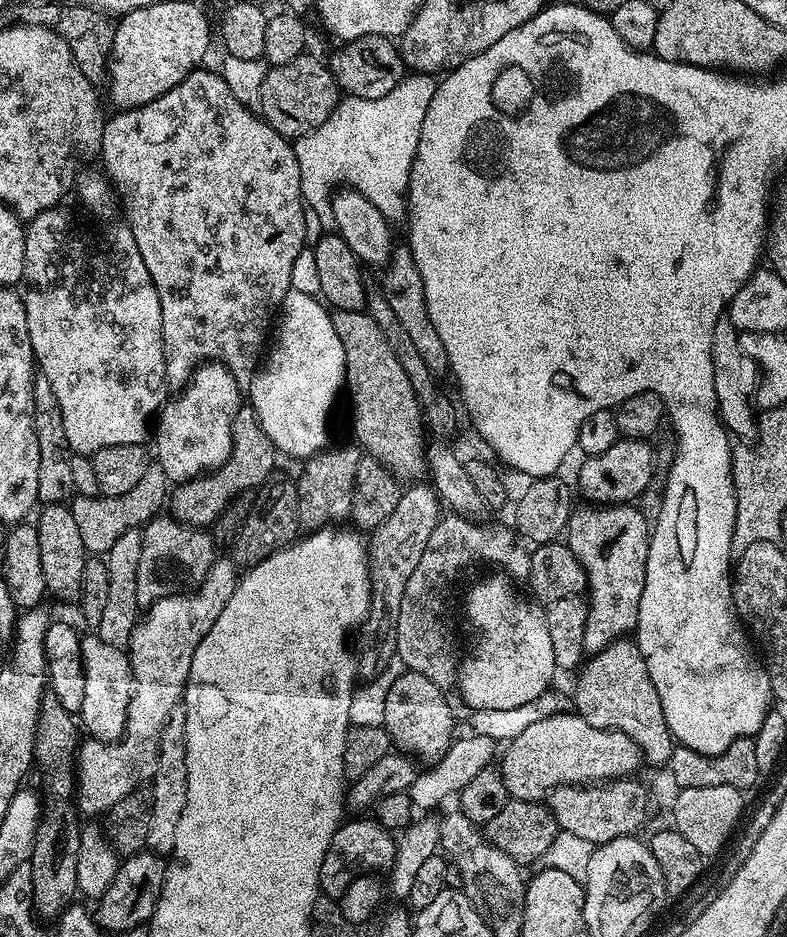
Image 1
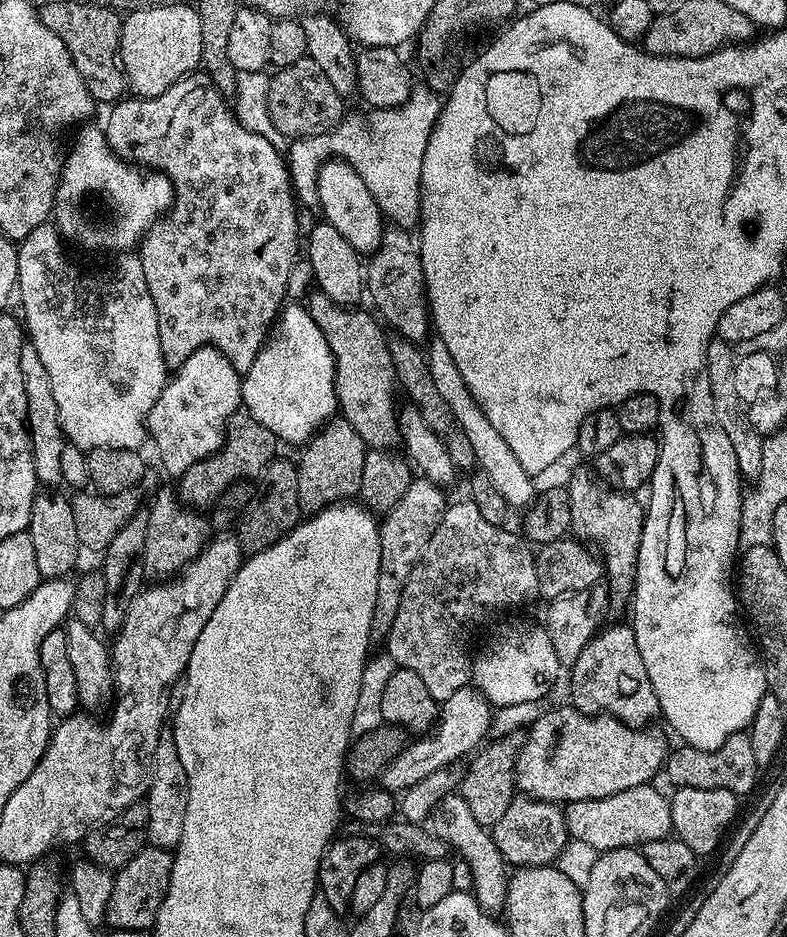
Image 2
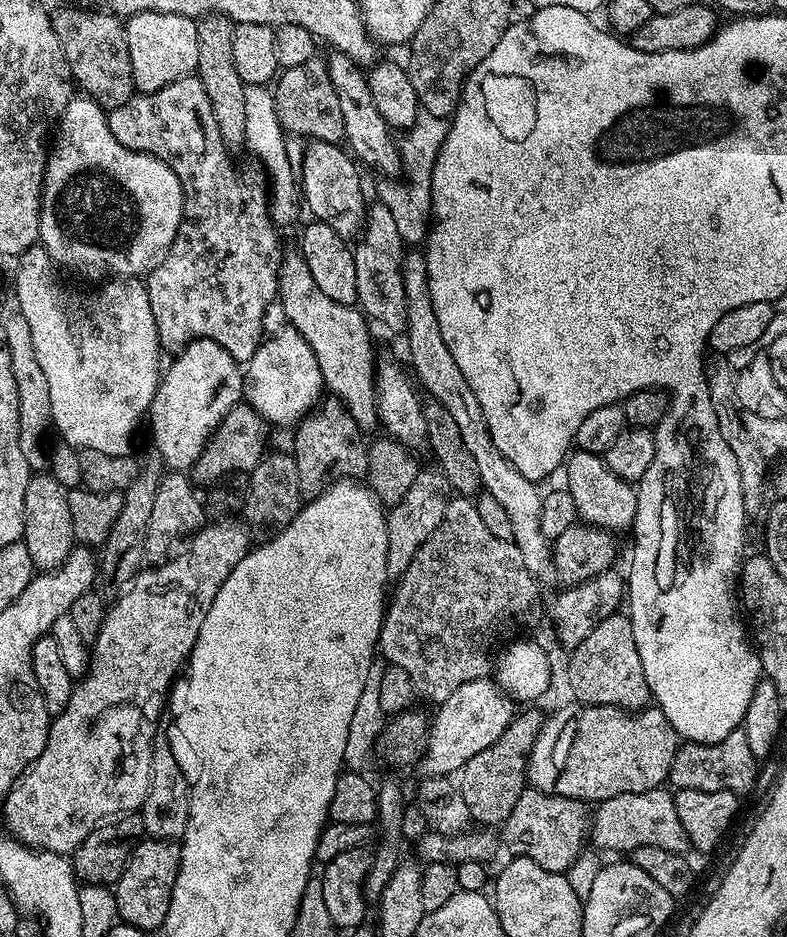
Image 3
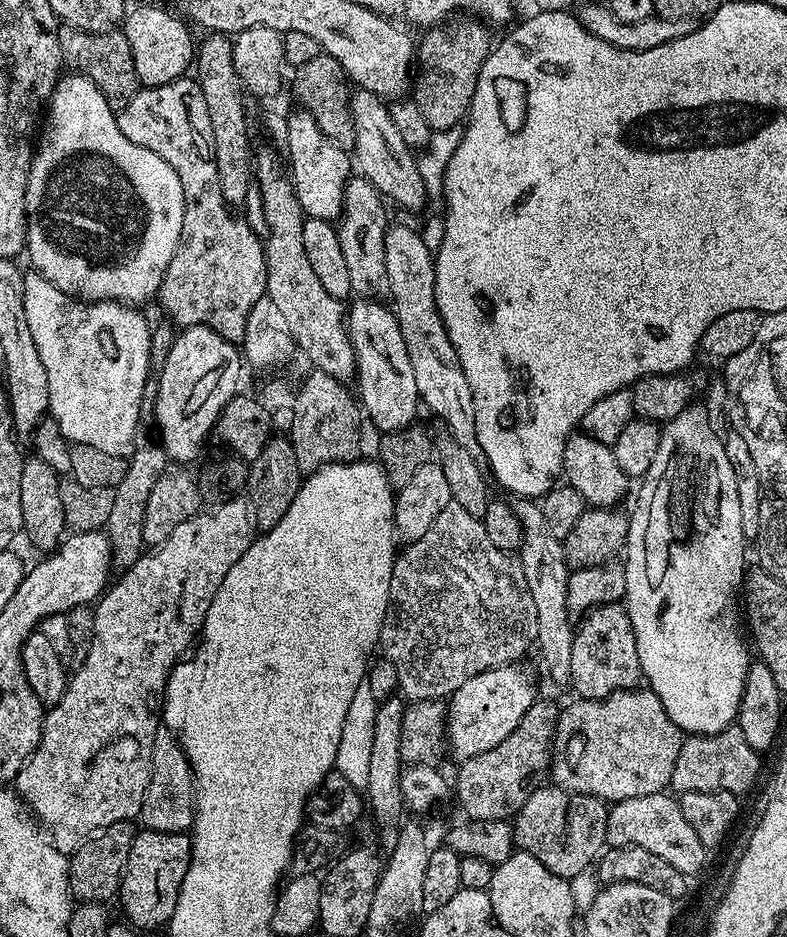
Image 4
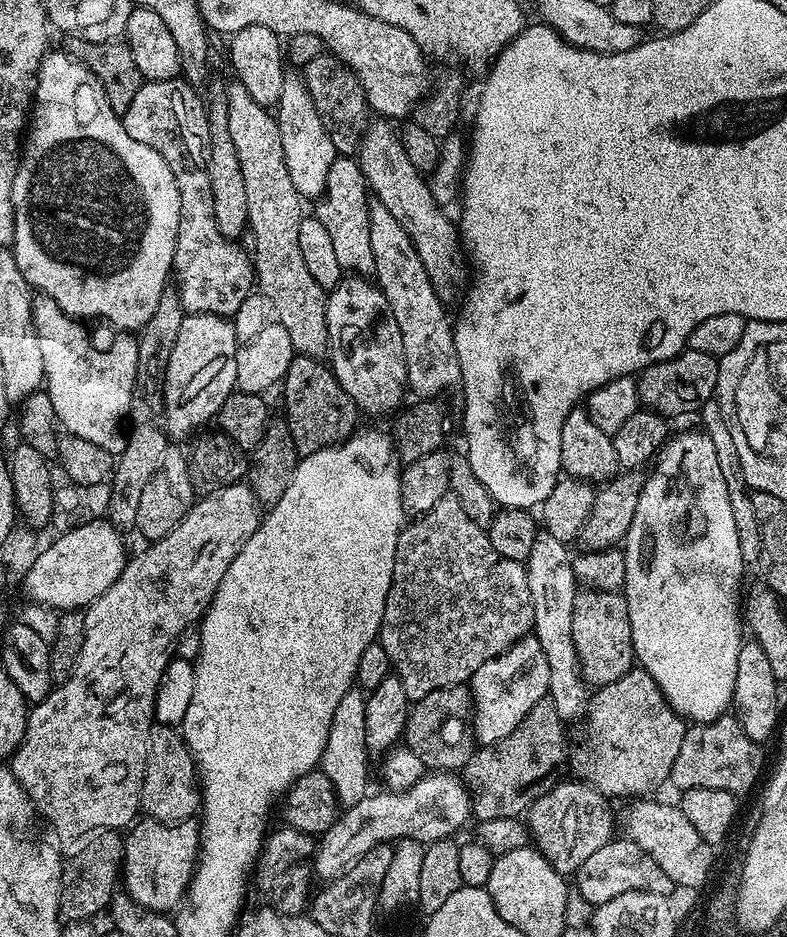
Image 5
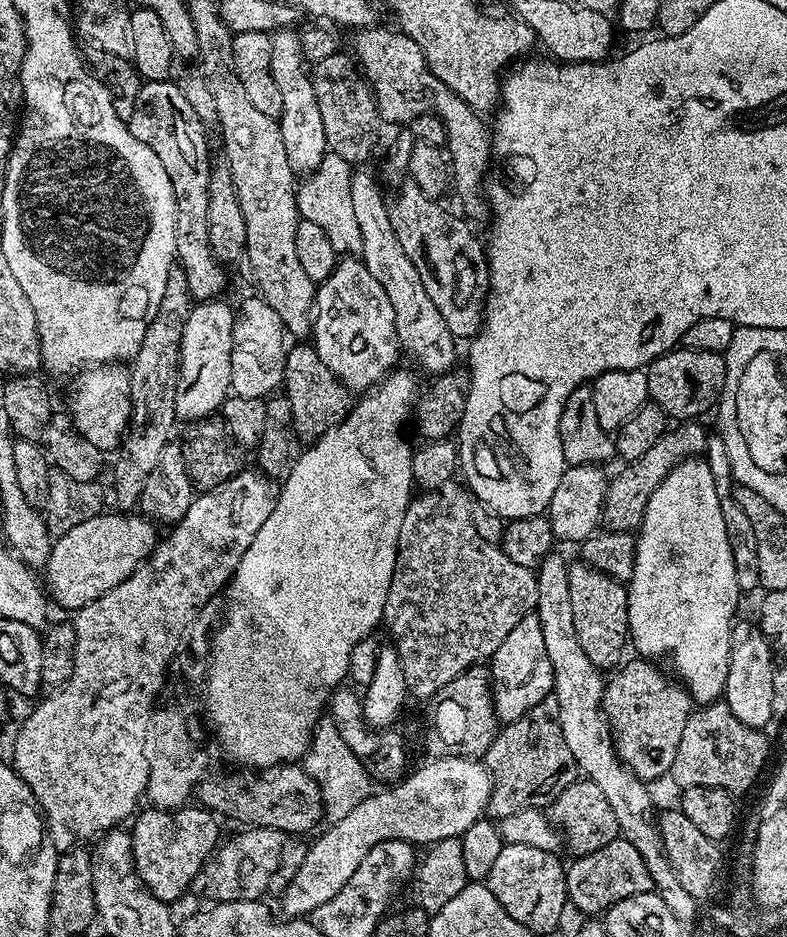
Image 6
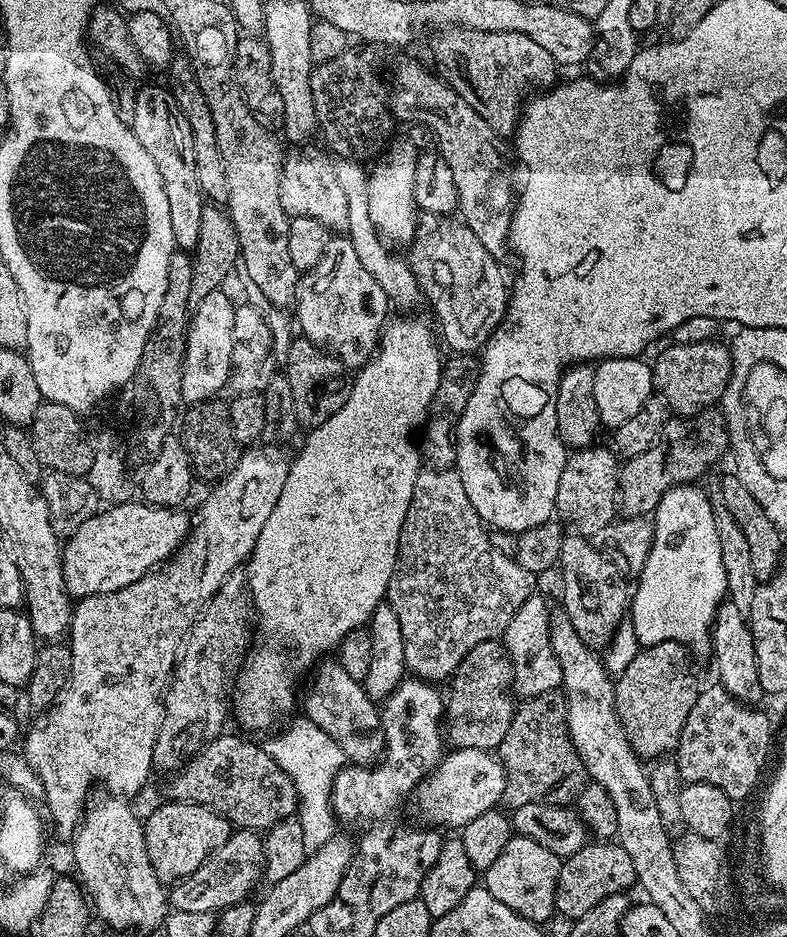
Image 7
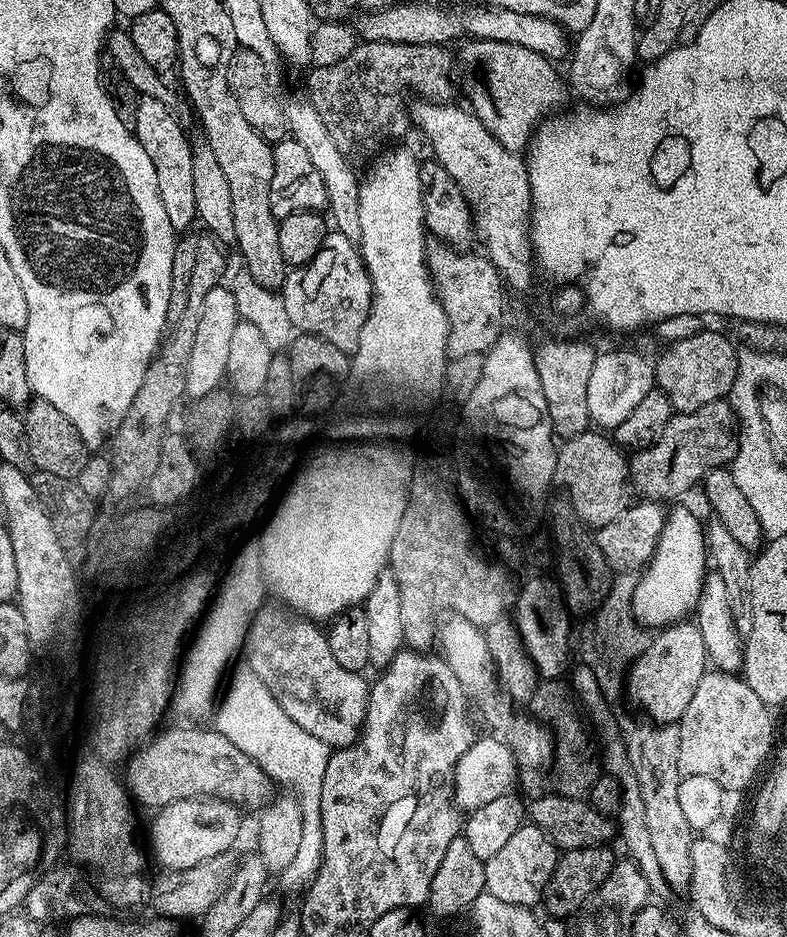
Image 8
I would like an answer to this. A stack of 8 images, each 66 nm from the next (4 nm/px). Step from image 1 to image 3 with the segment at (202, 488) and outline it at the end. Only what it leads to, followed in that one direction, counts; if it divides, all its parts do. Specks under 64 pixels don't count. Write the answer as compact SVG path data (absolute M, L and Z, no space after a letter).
M247 402L235 404L226 414L226 418L222 418L219 426L212 431L212 437L206 442L202 454L198 454L198 458L193 462L190 469L191 479L197 485L211 486L225 476L231 476L233 472L251 473L269 451L268 431L270 425L260 417L258 410L251 408Z

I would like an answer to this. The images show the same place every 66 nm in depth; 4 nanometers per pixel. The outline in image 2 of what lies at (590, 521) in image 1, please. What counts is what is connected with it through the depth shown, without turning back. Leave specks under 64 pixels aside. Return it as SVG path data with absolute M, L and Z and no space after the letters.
M591 467L588 468L574 469L572 477L566 481L570 494L570 532L575 539L594 545L604 565L611 599L627 601L632 595L632 585L636 583L638 546L646 508L641 501L639 504L635 500L635 495L608 487Z

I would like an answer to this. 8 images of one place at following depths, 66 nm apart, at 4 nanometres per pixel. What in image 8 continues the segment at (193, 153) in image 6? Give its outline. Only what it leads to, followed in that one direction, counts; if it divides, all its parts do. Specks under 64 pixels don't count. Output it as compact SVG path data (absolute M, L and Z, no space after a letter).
M140 96L136 101L134 131L136 141L142 150L146 150L146 154L150 154L150 162L154 162L154 174L158 174L158 194L162 198L162 207L166 209L166 218L170 218L173 229L188 230L197 215L194 206L192 140L184 133L187 132L185 125L162 102L158 102L158 98Z

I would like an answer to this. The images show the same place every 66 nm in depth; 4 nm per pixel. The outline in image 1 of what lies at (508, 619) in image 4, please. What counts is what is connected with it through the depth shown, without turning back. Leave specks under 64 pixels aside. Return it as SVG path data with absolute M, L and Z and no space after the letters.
M455 514L445 515L438 522L438 526L434 526L434 534L430 534L430 542L426 542L426 550L422 550L422 558L418 562L418 566L414 570L414 574L410 574L410 582L406 582L406 590L402 594L402 606L398 606L398 630L396 631L396 656L402 663L404 663L405 669L409 672L417 672L422 674L425 678L430 678L430 682L434 682L434 686L443 688L445 690L451 689L452 684L455 685L458 680L458 655L452 649L452 640L448 637L448 628L444 625L444 595L448 592L448 587L459 578L460 572L467 570L471 564L497 564L497 569L503 570L507 575L511 576L513 581L524 582L527 581L530 574L530 562L532 561L532 548L527 540L516 531L515 527L508 526L508 528L499 528L496 524L480 524L484 522L477 522L475 519L458 516Z

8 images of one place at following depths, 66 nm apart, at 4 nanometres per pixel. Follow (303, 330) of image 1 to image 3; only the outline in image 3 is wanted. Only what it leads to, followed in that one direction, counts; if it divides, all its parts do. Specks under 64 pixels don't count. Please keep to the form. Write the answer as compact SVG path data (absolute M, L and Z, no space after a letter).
M285 326L266 340L257 343L247 357L248 368L246 364L242 372L243 399L251 408L258 410L260 417L268 421L269 425L292 426L303 420L320 403L325 391L322 370L318 366L318 358L314 358L314 350L310 350L306 338L302 338L296 328Z

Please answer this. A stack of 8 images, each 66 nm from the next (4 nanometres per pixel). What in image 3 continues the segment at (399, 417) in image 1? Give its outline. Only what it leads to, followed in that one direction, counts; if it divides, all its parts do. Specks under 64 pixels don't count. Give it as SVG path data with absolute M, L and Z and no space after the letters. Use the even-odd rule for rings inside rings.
M285 251L280 262L278 303L284 308L284 319L306 338L318 366L322 370L325 389L341 400L350 410L361 432L368 434L377 427L376 418L376 366L378 355L372 349L369 321L359 307L334 302L314 283L310 266L306 266L299 251ZM368 323L368 324L367 324ZM332 391L332 392L331 392Z

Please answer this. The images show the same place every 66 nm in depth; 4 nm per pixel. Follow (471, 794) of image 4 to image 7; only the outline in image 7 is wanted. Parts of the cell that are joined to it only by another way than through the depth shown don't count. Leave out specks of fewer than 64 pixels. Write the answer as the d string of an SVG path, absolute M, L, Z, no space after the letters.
M563 691L530 696L521 704L513 711L510 730L506 730L498 749L506 774L503 803L509 809L529 802L571 805L590 783L590 777L568 733Z

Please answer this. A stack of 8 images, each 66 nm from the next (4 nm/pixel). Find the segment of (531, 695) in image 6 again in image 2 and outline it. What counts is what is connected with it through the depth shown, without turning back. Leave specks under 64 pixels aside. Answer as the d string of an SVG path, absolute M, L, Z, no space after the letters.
M469 686L458 690L458 694L450 694L450 698L442 701L438 712L438 726L431 729L430 734L421 735L413 742L405 743L404 748L386 766L386 770L378 778L379 787L393 794L403 794L435 771L455 765L455 760L475 753L489 739L493 715L493 705L489 704L475 687Z

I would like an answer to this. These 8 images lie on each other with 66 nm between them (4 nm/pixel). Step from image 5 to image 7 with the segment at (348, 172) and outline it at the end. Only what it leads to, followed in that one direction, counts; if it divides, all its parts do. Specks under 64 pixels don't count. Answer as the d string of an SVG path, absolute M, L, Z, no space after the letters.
M304 146L285 155L280 187L282 208L290 218L293 216L314 218L317 222L322 222L322 226L326 226L329 233L344 234L348 231L346 194L338 183L333 157L321 152L311 152L308 146Z

